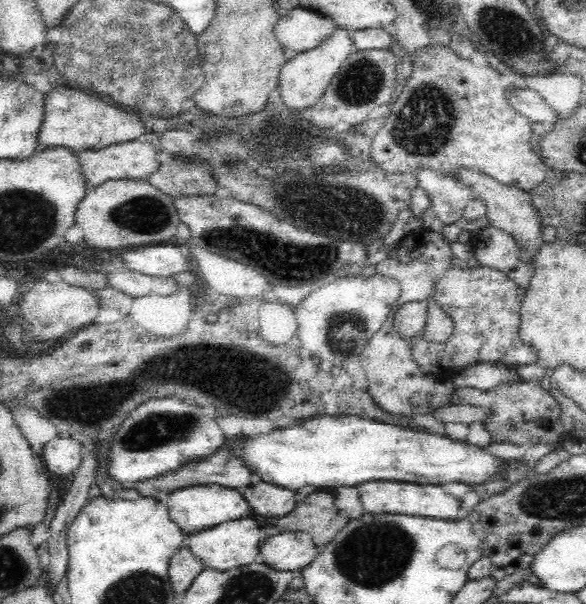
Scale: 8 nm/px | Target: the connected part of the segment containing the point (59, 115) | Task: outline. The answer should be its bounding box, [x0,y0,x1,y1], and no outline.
[37,87,144,153]

